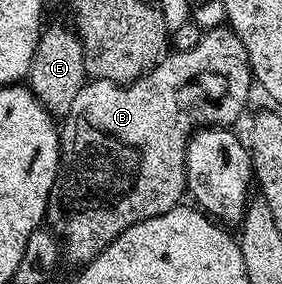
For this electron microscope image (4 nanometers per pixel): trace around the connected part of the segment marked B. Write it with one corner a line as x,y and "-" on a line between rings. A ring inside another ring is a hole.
229,26
214,27
203,34
198,44
193,45
187,51
177,51
167,54
158,60
158,64
146,74
134,80
133,83
125,85
113,83
107,79
90,79
76,93
76,101
72,101
72,109
68,112
60,123
60,150
58,152
58,172
54,178
52,189
48,193
46,202
45,226
56,236
61,254
70,263
85,265
91,263
93,259
101,253
124,229
132,229
140,221
148,221
152,217
160,217
168,213
174,207
183,202
186,190
186,146
190,143
190,137
197,127
205,129
207,127
217,127
219,129
229,128
230,123
234,123
242,115
242,110
247,110
247,98
252,84
252,72
250,70
250,58
240,41
240,37
235,31
231,31

